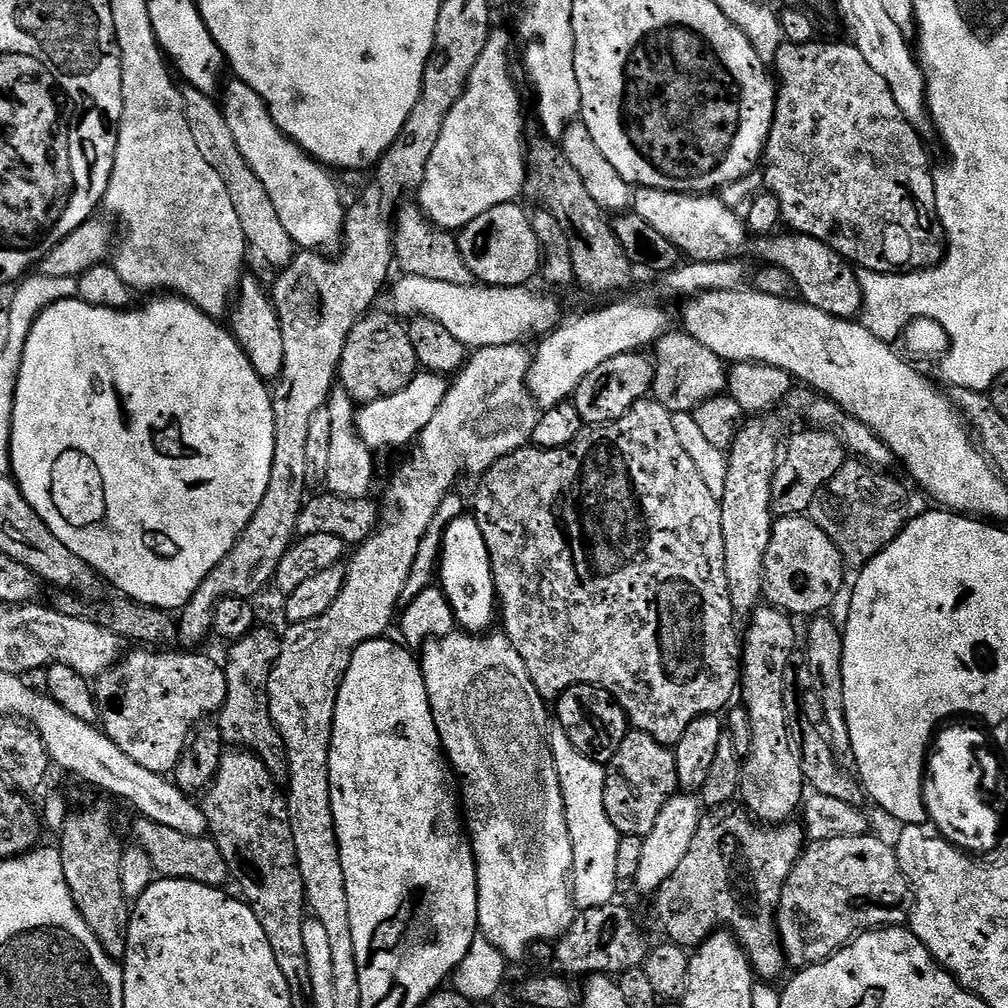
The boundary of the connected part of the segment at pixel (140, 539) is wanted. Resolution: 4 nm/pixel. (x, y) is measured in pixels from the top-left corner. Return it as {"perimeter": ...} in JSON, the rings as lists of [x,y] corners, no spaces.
{"perimeter":[[[73,298],[50,306],[34,322],[34,326],[30,330],[30,338],[26,342],[26,350],[22,354],[22,366],[18,374],[18,386],[14,398],[10,475],[16,485],[20,487],[20,493],[26,498],[26,502],[30,502],[30,506],[38,514],[38,518],[42,518],[42,522],[46,522],[50,534],[54,534],[54,538],[58,538],[58,542],[62,542],[62,546],[69,548],[75,556],[82,558],[82,562],[90,565],[107,583],[109,580],[120,591],[117,593],[121,597],[137,600],[139,604],[146,606],[179,610],[194,594],[194,590],[198,590],[198,586],[202,586],[206,574],[210,574],[210,570],[214,570],[214,566],[218,566],[218,562],[222,562],[222,558],[226,558],[226,554],[230,554],[230,550],[238,542],[242,530],[246,530],[250,518],[254,518],[254,510],[258,510],[262,498],[266,494],[266,486],[270,486],[270,470],[274,462],[274,406],[269,385],[254,370],[254,366],[250,366],[250,358],[242,350],[242,346],[231,331],[225,325],[224,328],[220,325],[223,323],[219,319],[208,316],[202,310],[198,310],[198,306],[194,306],[183,298],[152,298],[149,300],[152,301],[145,308],[133,307],[131,310],[121,310],[119,308],[95,308],[85,300]]]}

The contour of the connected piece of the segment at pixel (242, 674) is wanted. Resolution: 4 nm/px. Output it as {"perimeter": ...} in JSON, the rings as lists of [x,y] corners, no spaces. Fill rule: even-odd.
{"perimeter":[[[257,626],[229,647],[232,649],[228,652],[228,664],[223,665],[226,674],[226,702],[220,707],[218,713],[220,733],[225,745],[236,750],[252,752],[258,756],[266,766],[266,770],[270,770],[270,774],[277,782],[284,782],[288,779],[288,755],[286,755],[286,742],[282,742],[282,734],[270,714],[268,683],[270,682],[270,674],[278,662],[281,639],[282,636],[279,631],[277,633],[271,632],[268,628]]]}

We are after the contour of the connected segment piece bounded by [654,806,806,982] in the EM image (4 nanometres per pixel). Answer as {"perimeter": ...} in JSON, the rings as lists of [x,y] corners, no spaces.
{"perimeter":[[[721,806],[705,811],[698,822],[698,830],[694,830],[694,842],[690,842],[686,858],[682,858],[678,870],[674,870],[674,874],[670,874],[654,894],[656,916],[668,935],[665,937],[680,948],[695,950],[713,932],[727,929],[744,947],[753,973],[761,981],[776,982],[786,969],[784,947],[776,929],[776,911],[782,890],[790,878],[790,870],[794,870],[805,847],[803,823],[765,826],[743,806]]]}

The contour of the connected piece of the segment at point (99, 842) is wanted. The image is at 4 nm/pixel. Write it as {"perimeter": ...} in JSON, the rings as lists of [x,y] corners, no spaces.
{"perimeter":[[[84,808],[81,812],[69,811],[65,818],[64,829],[58,834],[58,847],[62,858],[62,874],[66,874],[66,886],[70,886],[70,894],[74,898],[74,906],[78,906],[78,914],[90,926],[94,938],[106,950],[113,960],[123,961],[126,954],[126,938],[128,923],[132,917],[128,895],[122,890],[122,858],[125,845],[116,837],[116,828],[112,825],[112,816],[104,808]]]}

